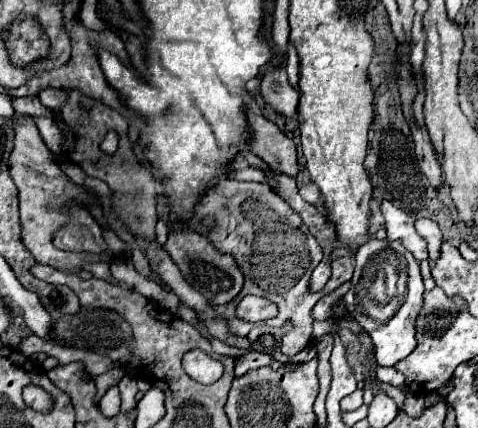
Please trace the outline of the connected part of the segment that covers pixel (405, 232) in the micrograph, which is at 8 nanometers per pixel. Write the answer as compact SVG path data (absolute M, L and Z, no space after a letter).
M388 200L382 202L380 210L382 210L382 216L384 216L384 228L386 228L388 240L390 242L394 242L394 240L402 242L402 246L406 250L410 250L418 262L428 260L426 242L420 238L420 234L416 232L414 226L416 218L412 214L406 214L404 210L396 208Z

